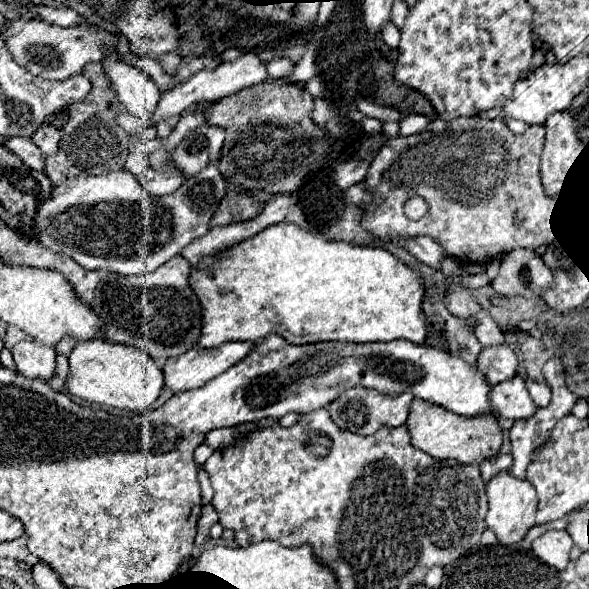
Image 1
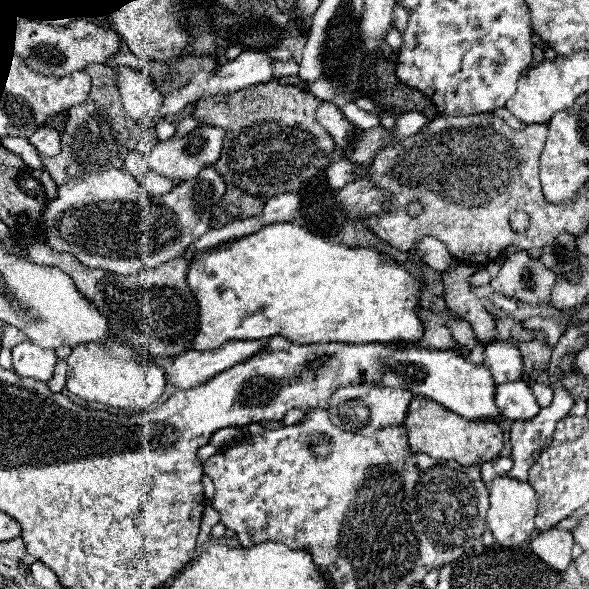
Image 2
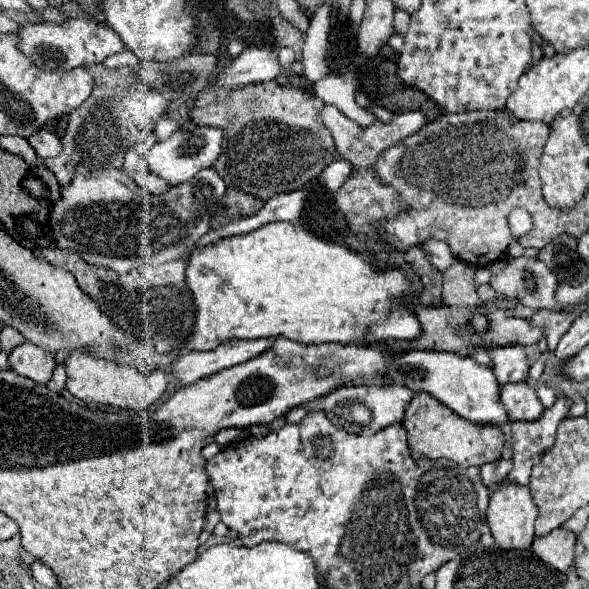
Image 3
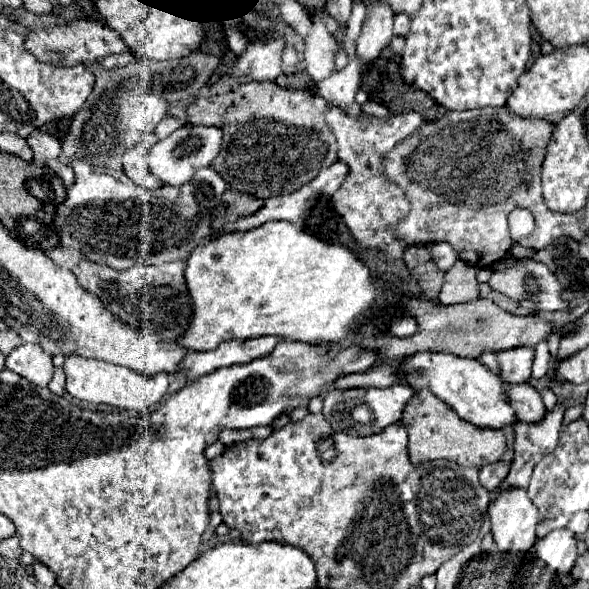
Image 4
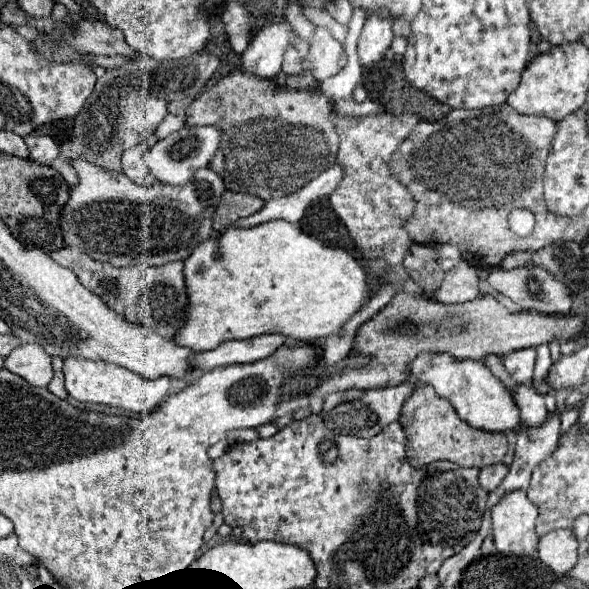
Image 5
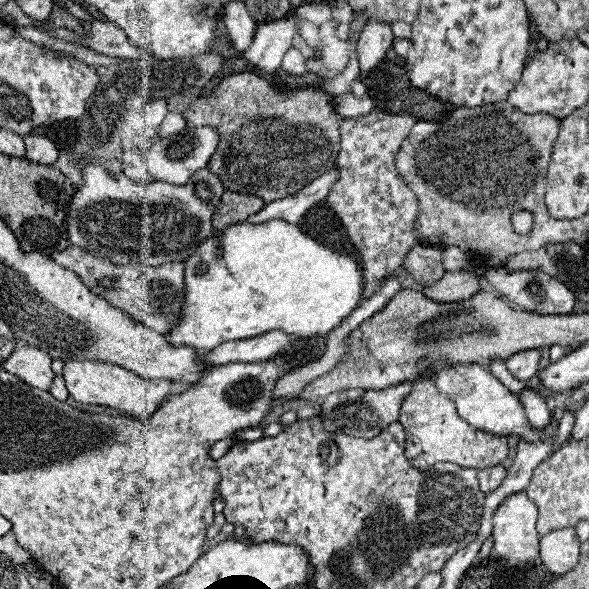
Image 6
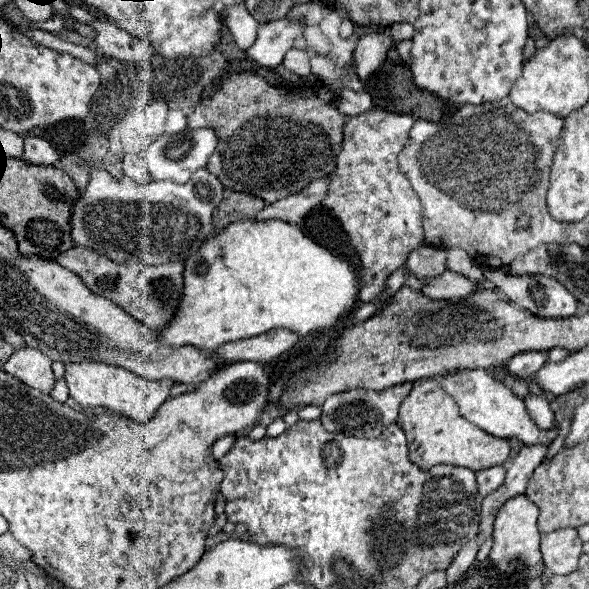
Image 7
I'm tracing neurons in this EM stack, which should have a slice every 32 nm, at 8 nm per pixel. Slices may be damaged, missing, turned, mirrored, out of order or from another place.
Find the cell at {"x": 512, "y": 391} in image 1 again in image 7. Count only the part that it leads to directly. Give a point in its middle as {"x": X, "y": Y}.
{"x": 539, "y": 408}

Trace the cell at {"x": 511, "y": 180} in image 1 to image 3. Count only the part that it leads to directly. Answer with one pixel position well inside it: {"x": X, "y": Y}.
{"x": 463, "y": 175}

